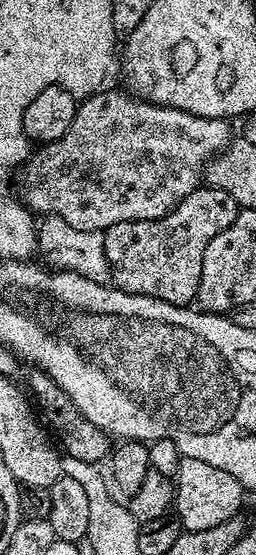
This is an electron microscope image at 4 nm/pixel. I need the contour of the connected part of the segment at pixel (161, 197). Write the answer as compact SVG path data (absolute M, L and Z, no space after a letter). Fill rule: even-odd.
M105 89L102 93L91 94L86 101L82 100L77 106L75 119L71 123L71 127L67 127L64 135L54 141L44 142L38 148L41 150L38 153L36 150L24 162L23 168L19 173L19 197L34 214L62 216L72 227L77 227L82 229L82 231L97 232L110 229L115 223L123 223L124 221L154 221L163 215L167 215L187 195L191 195L191 191L198 189L203 181L205 164L229 146L231 140L231 132L229 133L230 122L226 118L191 115L187 111L179 111L175 107L167 107L166 105L157 105L153 101L145 101L142 97L134 97L132 93L118 89Z

